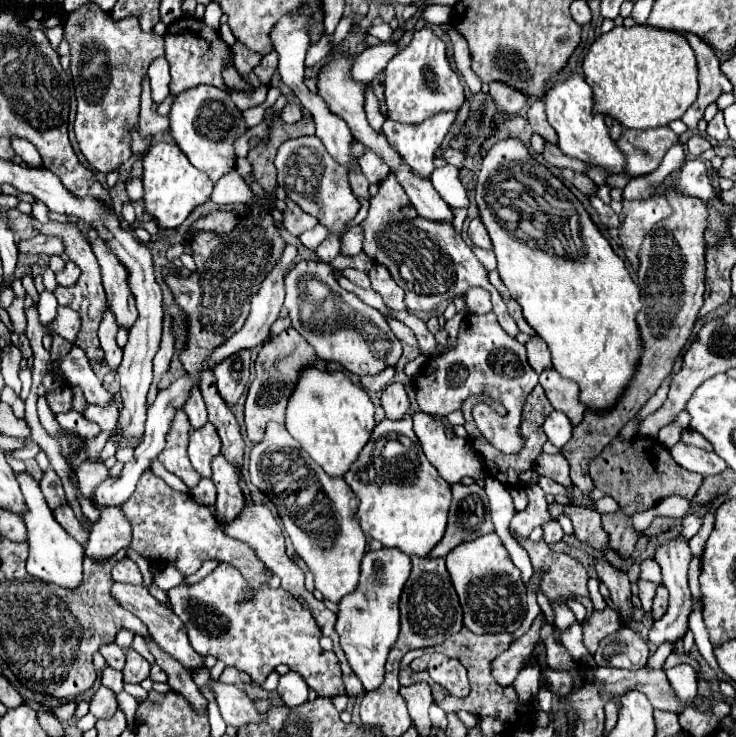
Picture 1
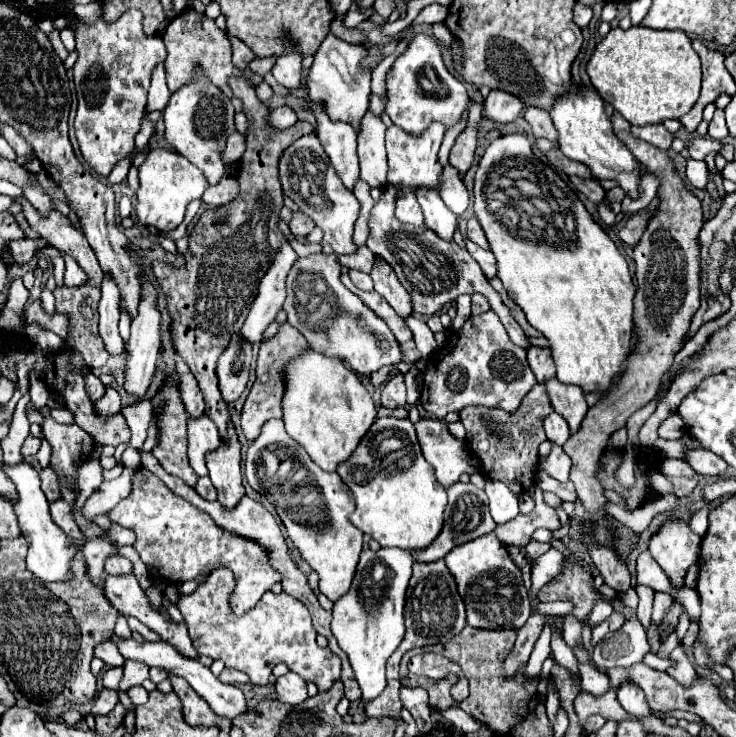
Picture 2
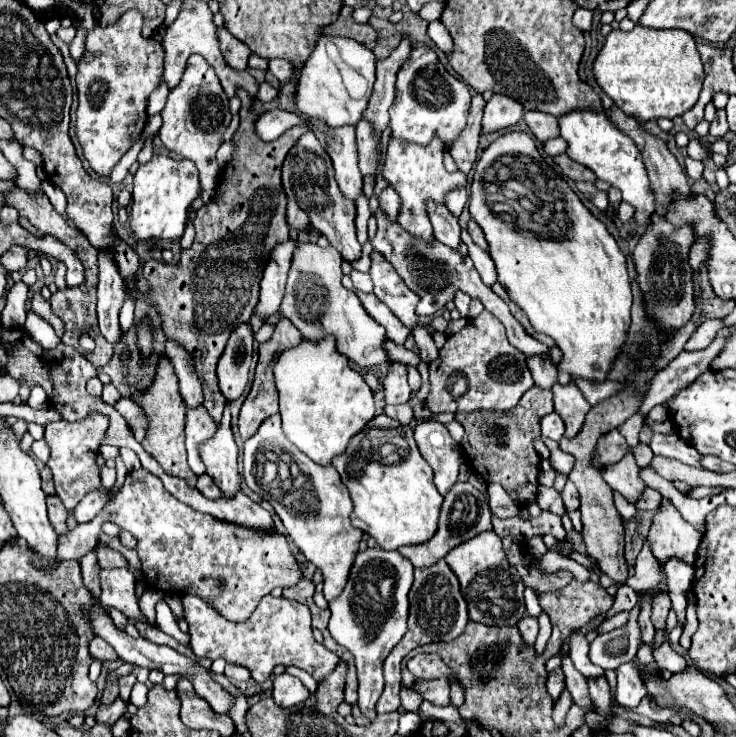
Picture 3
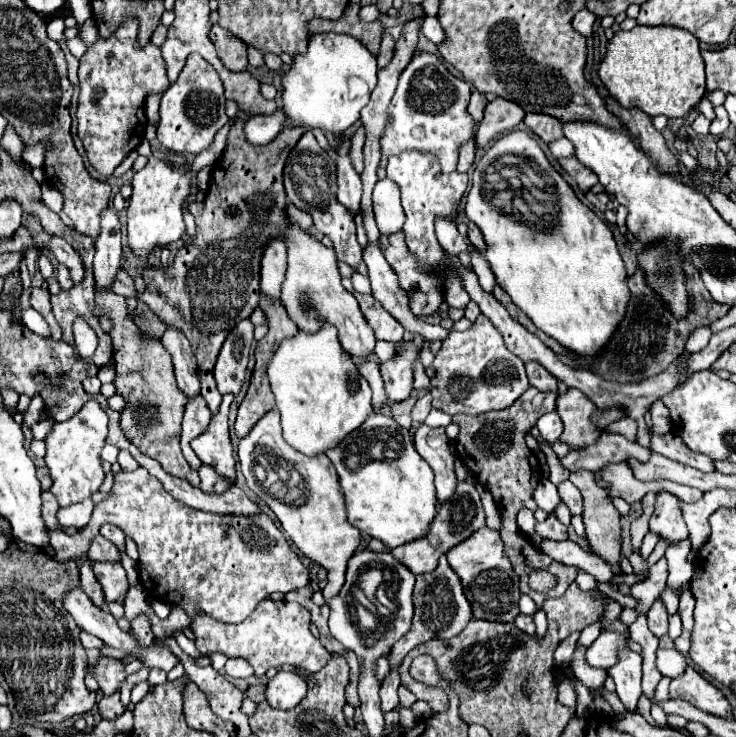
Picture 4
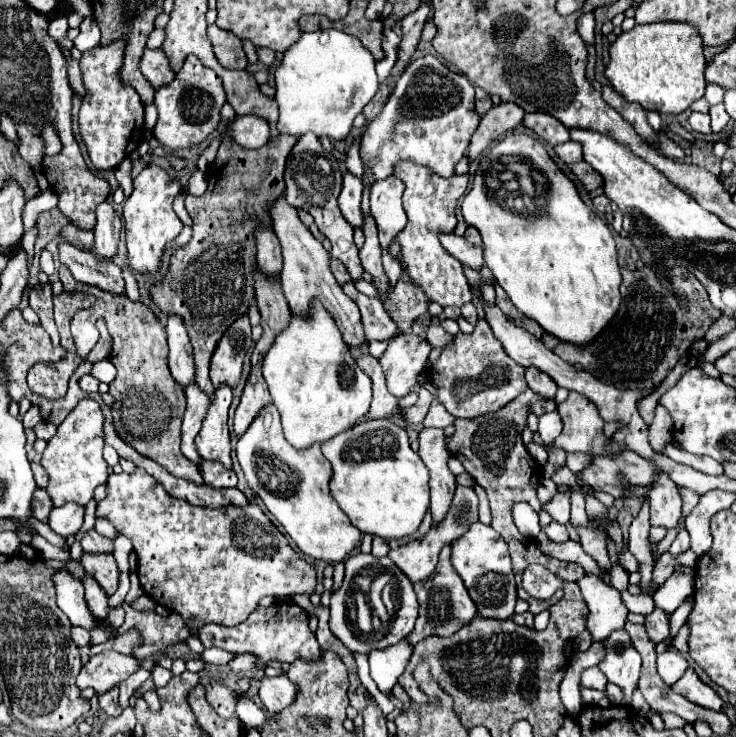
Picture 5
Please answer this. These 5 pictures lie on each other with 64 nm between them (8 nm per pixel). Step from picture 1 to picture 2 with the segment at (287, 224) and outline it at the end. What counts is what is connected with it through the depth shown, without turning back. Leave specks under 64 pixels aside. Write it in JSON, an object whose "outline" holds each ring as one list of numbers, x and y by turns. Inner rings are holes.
{"outline":[[292,212,292,218,290,218,290,224,288,226,290,226,290,232,294,236,306,236,308,232,312,232,314,222,304,212]]}

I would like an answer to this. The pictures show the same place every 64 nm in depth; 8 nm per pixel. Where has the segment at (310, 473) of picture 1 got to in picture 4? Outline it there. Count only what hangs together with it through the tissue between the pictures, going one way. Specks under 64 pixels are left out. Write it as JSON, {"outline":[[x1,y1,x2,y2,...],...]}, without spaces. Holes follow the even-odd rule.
{"outline":[[268,412,256,428,238,444,240,468,248,488,262,498,280,520,296,548,328,572,328,584,322,590,324,600,334,598,344,586,346,564,360,544,360,530,346,520,346,502,340,490,338,474,328,456,304,456,282,438,280,414]]}

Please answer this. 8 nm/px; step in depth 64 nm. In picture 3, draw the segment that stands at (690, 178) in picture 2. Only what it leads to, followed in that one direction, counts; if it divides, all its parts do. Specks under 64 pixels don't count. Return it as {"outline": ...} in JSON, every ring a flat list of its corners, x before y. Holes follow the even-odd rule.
{"outline":[[686,158,684,162,684,168,686,174,692,178,692,180,698,180,702,178,702,172,704,172,704,164,698,162,698,160,692,160,692,158]]}

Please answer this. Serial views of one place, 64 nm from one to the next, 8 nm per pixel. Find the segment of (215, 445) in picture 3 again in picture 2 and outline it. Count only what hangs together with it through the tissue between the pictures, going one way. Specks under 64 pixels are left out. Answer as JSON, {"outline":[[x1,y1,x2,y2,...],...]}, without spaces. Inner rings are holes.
{"outline":[[232,436,228,444,222,440,222,446,208,454,208,470,210,480,218,490,218,502,222,508,232,510,246,496,240,472,240,442,236,436]]}

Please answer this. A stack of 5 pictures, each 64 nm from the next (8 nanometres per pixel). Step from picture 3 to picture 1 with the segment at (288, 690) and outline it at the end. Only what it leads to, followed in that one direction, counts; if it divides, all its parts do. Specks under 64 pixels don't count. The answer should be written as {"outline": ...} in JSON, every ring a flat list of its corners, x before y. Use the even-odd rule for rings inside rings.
{"outline":[[286,672,282,678,280,678,280,684,278,684,278,694,282,698,282,702,288,706,288,708,294,708,294,706,300,706,308,700,308,686,304,684,304,678,296,672]]}

